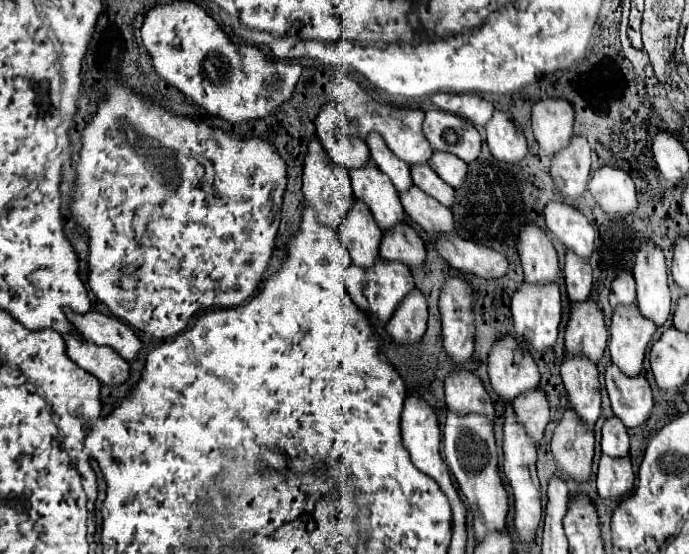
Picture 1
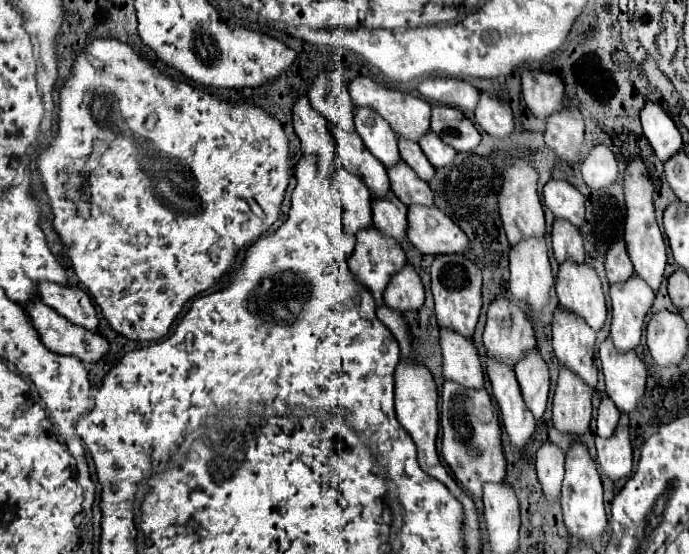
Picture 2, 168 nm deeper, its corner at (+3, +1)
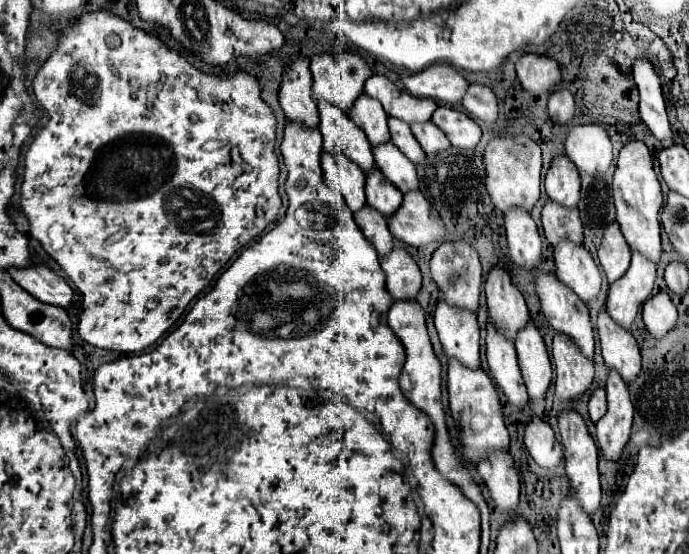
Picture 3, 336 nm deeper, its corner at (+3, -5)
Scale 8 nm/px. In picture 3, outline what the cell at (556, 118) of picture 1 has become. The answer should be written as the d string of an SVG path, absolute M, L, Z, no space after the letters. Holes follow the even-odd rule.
M522 54L516 62L522 88L534 96L550 94L560 84L560 66L556 60L542 54Z

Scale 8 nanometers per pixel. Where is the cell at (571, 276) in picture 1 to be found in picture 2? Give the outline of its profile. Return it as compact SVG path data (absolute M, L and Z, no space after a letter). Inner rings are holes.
M554 220L552 226L552 248L558 264L574 262L584 264L584 246L578 228L568 224L566 220Z

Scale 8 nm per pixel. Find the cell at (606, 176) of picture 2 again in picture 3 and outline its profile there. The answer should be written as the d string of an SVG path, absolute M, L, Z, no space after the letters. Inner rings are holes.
M576 124L566 134L566 154L580 172L602 174L612 164L612 142L600 124Z

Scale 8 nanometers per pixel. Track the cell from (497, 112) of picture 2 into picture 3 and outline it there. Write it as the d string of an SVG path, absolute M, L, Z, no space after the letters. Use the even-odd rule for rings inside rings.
M470 84L464 98L462 98L462 106L466 108L468 114L486 120L486 122L494 122L498 116L498 100L494 96L494 92L488 86L482 84Z

